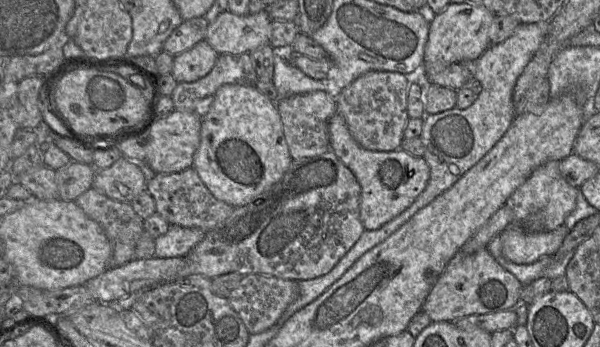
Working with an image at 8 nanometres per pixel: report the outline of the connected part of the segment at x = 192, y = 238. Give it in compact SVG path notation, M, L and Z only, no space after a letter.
M170 225L168 231L155 239L156 258L185 257L205 236L199 228Z

